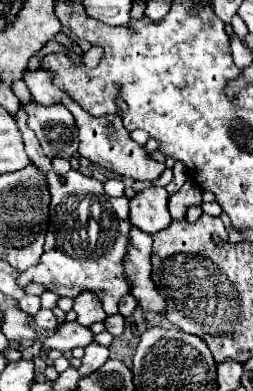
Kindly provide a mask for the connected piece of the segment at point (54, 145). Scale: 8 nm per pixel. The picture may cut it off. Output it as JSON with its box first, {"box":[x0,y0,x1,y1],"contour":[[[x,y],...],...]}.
{"box":[25,102,79,160],"contour":[[[37,102],[25,106],[29,114],[29,128],[39,138],[43,152],[49,158],[71,160],[79,148],[79,134],[73,114],[61,106],[41,106]]]}

